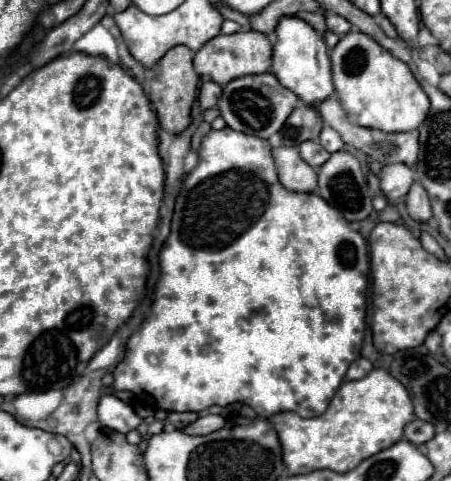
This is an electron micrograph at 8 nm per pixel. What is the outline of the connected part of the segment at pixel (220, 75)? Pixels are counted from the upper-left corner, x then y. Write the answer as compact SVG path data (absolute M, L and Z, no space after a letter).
M238 32L238 34L218 34L212 40L208 40L194 56L194 68L202 78L208 78L220 86L228 84L230 80L238 76L248 76L248 74L264 74L272 66L272 44L268 36L260 32Z

